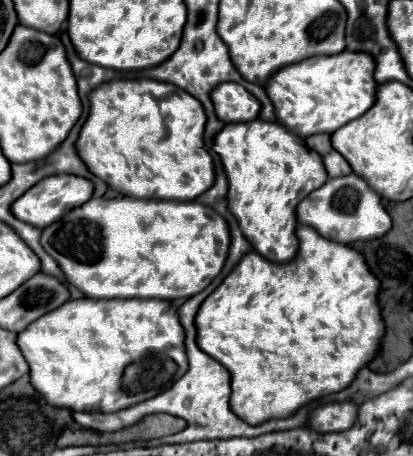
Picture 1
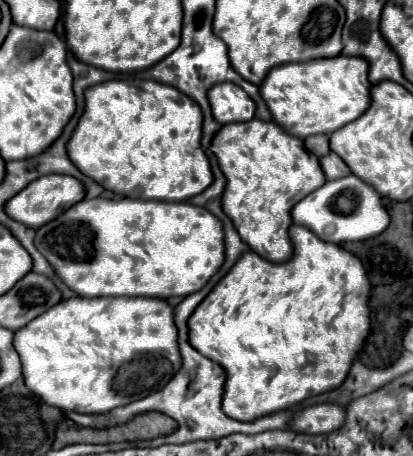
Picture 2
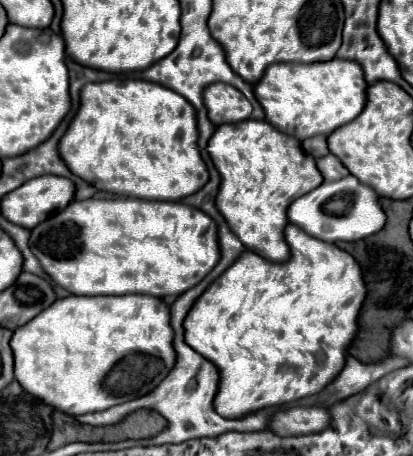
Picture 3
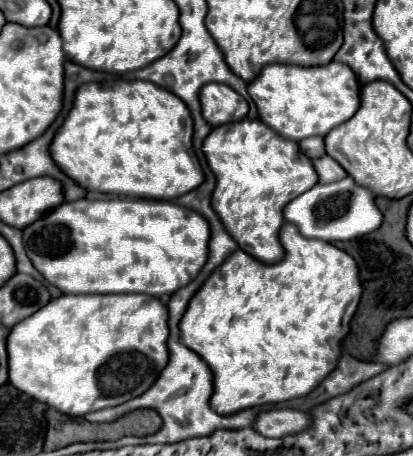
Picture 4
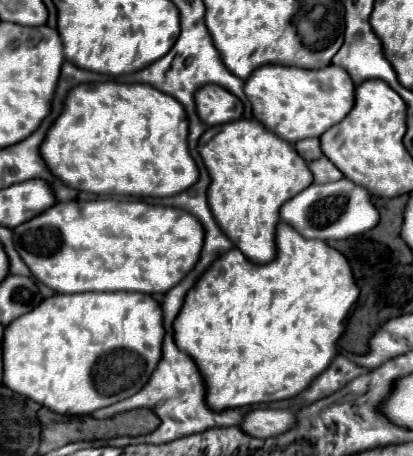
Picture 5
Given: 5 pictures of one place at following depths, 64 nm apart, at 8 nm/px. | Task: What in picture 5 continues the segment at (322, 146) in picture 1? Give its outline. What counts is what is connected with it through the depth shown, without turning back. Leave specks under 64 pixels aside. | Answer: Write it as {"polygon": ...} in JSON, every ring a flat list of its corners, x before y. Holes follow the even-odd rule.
{"polygon":[[308,138,308,140,300,140,296,142,296,150,298,154,310,162,310,160,316,160,322,156,322,150,320,150,320,138]]}

